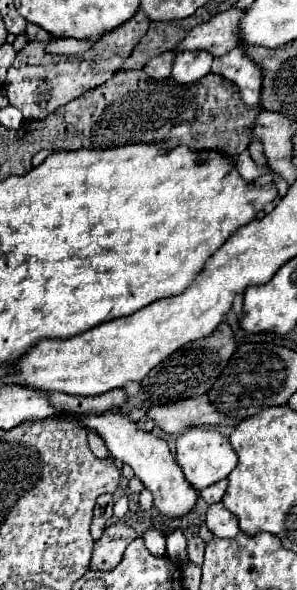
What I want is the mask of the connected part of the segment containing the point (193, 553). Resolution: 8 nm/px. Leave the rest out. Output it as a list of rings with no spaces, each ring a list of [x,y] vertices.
[[[194,537],[188,541],[188,561],[202,567],[204,563],[204,541],[200,537]]]

